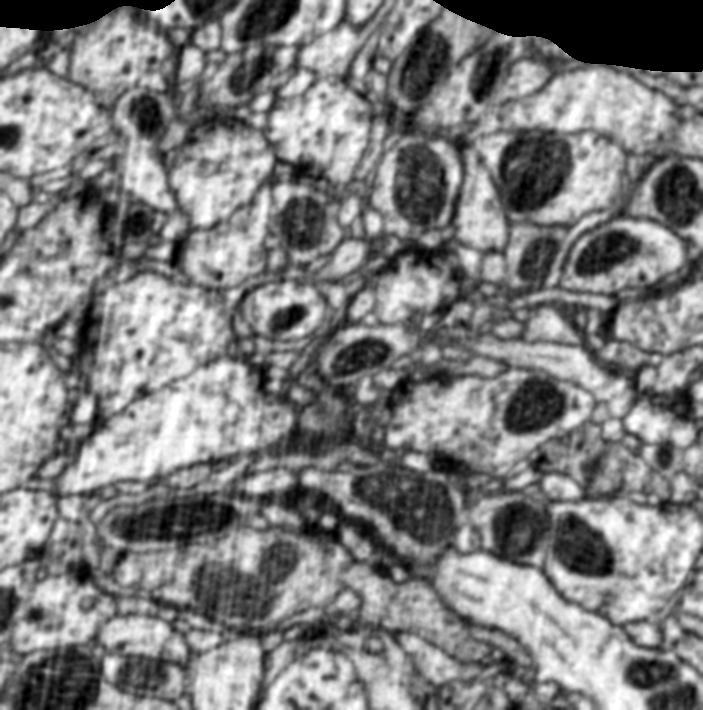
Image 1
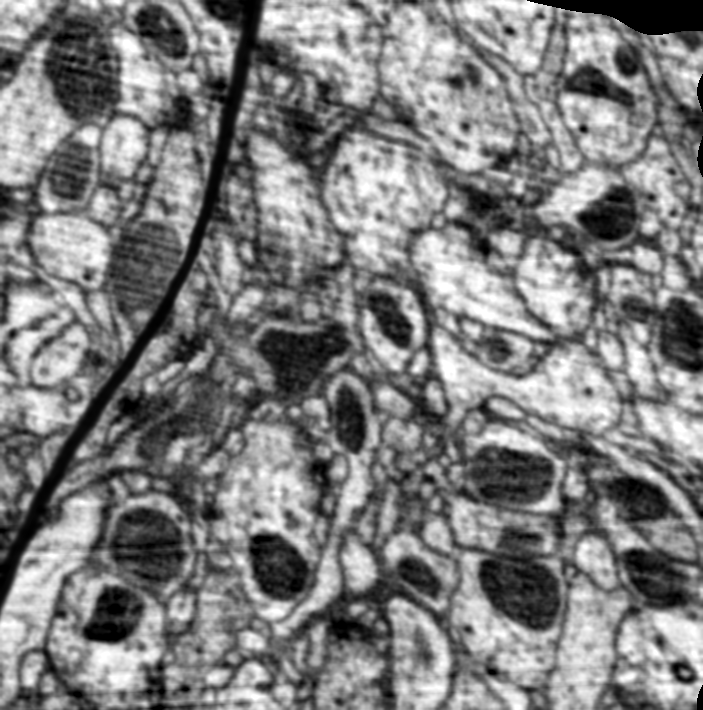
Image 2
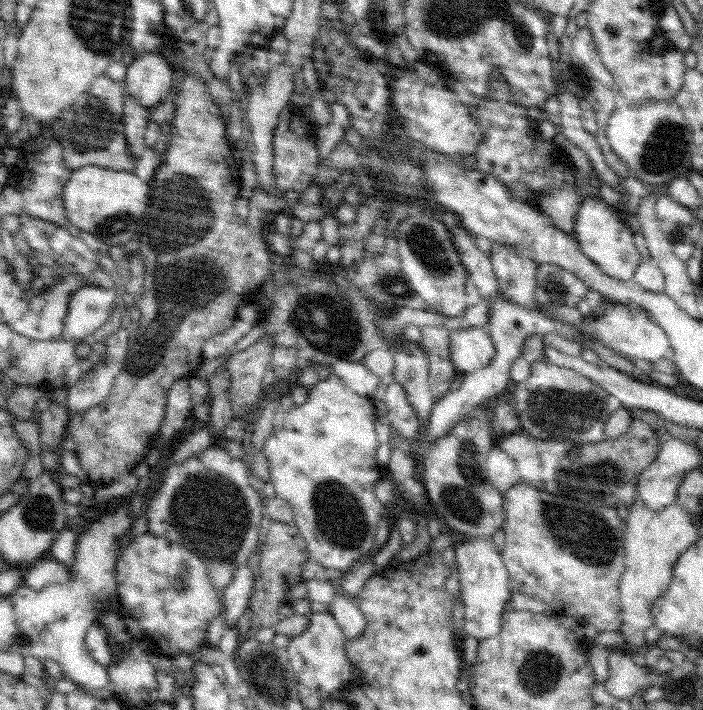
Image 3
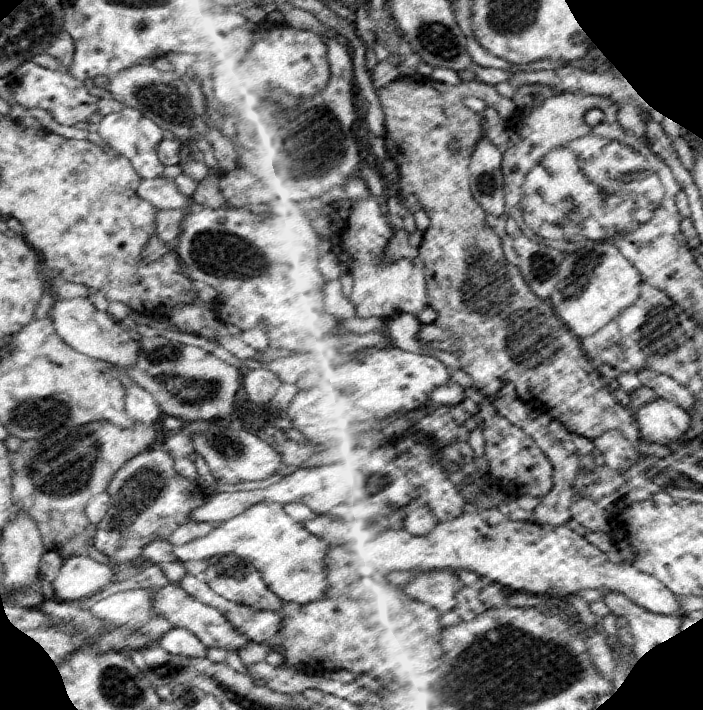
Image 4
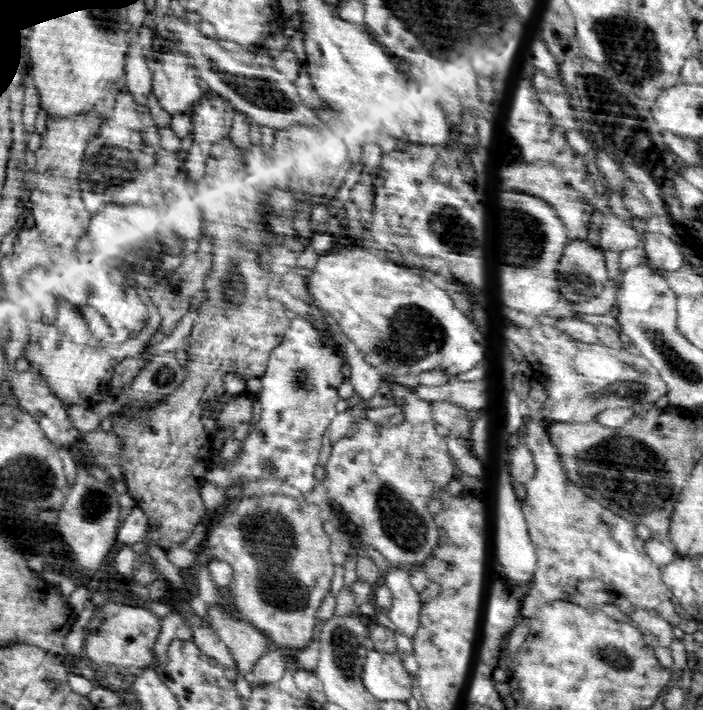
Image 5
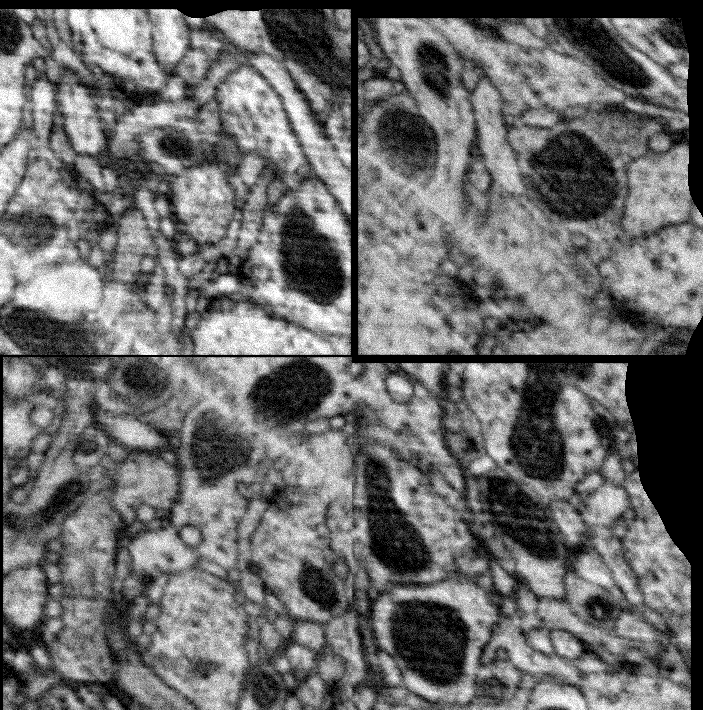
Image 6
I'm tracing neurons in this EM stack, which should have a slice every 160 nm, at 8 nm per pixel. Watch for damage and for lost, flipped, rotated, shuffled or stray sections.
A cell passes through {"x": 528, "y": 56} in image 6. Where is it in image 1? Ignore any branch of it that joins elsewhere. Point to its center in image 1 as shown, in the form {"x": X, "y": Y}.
{"x": 417, "y": 180}

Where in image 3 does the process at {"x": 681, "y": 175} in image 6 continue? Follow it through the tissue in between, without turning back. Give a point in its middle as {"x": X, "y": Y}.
{"x": 655, "y": 539}

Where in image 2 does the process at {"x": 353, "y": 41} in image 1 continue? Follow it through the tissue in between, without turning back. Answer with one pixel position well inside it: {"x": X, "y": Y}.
{"x": 642, "y": 373}

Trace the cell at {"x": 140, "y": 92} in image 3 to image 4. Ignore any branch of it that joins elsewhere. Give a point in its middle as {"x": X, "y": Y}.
{"x": 661, "y": 422}

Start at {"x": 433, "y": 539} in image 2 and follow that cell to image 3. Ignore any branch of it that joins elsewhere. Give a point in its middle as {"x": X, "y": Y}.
{"x": 502, "y": 472}

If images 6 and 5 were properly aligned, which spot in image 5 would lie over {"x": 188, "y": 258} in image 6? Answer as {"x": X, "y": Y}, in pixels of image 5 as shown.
{"x": 296, "y": 197}

